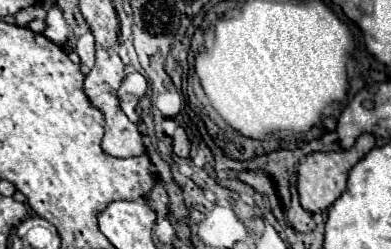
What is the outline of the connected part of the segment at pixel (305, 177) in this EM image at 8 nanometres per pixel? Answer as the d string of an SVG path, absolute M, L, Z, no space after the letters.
M365 133L357 139L357 143L351 149L307 155L305 161L301 161L299 169L297 169L297 173L299 173L297 189L299 189L303 209L307 209L311 213L321 213L321 211L329 209L341 197L341 193L347 189L347 175L349 175L351 167L357 165L373 147L375 147L375 137L371 133Z

